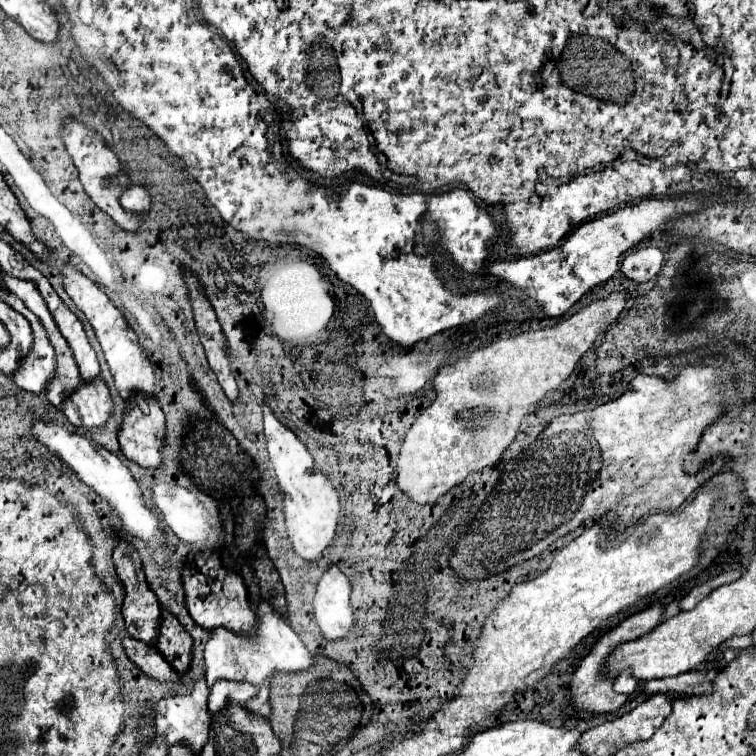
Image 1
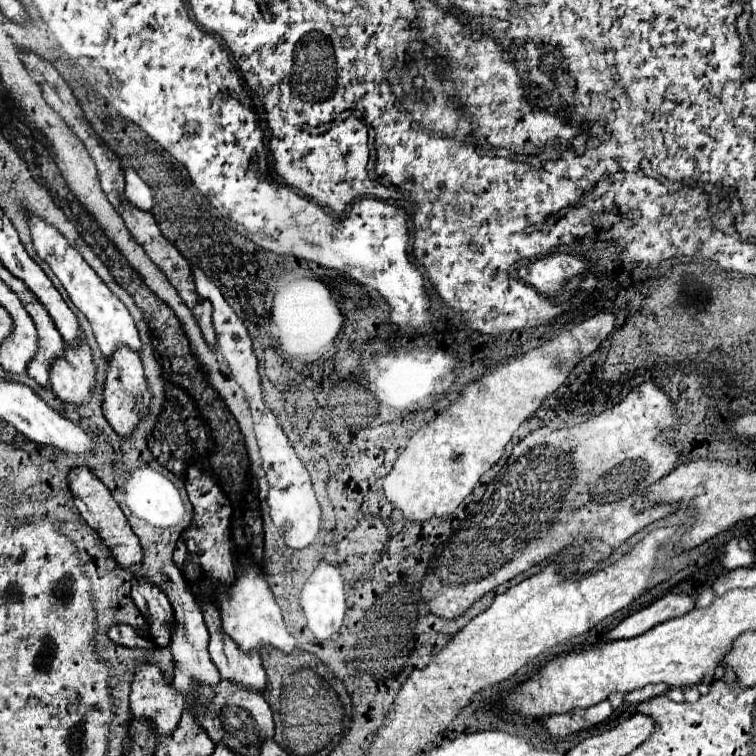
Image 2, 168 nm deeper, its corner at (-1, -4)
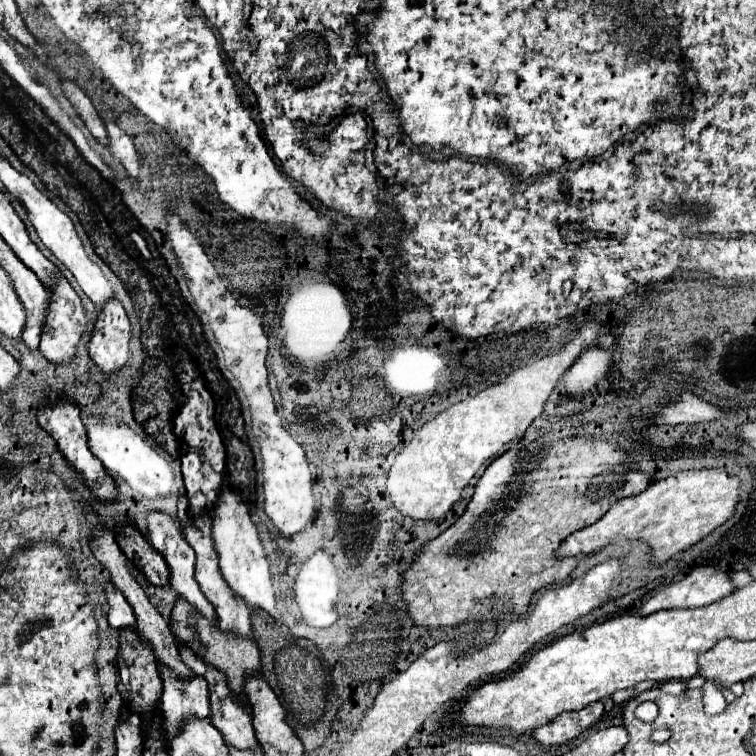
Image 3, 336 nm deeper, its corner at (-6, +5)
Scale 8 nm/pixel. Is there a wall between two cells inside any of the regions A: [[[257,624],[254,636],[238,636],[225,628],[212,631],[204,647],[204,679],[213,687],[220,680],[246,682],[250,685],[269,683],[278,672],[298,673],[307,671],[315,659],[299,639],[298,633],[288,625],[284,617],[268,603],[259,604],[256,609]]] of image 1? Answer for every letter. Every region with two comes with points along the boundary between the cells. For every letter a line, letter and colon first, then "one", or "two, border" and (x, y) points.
A: one

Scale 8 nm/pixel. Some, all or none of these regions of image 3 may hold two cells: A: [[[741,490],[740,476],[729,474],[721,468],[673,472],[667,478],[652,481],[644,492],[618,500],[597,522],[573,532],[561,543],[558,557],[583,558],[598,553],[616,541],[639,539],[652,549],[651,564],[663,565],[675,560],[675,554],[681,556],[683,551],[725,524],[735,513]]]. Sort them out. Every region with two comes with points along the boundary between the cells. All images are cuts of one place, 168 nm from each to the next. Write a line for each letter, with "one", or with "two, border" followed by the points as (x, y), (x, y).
A: one

